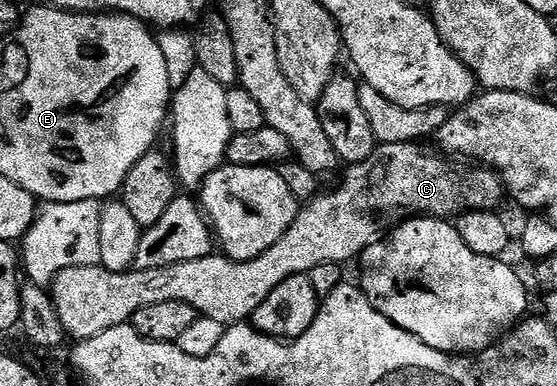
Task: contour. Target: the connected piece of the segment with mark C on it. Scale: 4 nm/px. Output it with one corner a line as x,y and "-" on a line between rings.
403,142
402,144
380,144
376,151
361,162
353,162
343,171
344,179
337,190
329,194
317,193
297,213
294,224
262,256
249,262
236,262
224,257
223,253
214,252
202,260
186,260
182,264
159,266
149,270
130,269
119,274
110,272
102,265
79,266
66,268
60,272
50,287
54,304
58,308
58,316
62,320
65,335
72,340
83,340
90,336
99,336
109,328
127,326
132,321
138,308
146,308
150,304
166,304
167,302
185,302
194,308
201,318
218,320
218,324
230,327
237,322
248,322
254,308
282,284
282,280
290,280
290,276
309,274
318,264
348,264
348,261
359,259
367,246
373,246
385,237
393,228
409,218
442,218
455,219
467,210
496,210
499,202
506,198
506,191
499,174
489,170
487,166
469,164
464,160
453,160
435,149
427,150
427,145
420,142

